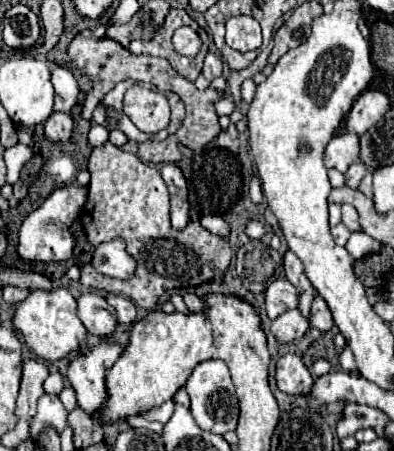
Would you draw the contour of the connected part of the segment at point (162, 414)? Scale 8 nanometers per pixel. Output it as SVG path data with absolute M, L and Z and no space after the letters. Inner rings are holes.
M173 401L169 403L169 409L149 409L147 413L141 413L147 421L159 421L159 423L167 423L169 417L173 415Z

